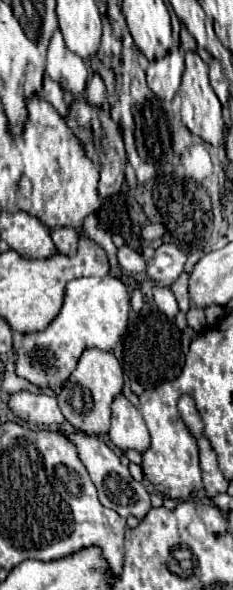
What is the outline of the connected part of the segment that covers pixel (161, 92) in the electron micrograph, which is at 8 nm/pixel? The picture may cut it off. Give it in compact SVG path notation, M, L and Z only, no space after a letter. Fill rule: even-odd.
M180 49L168 53L164 59L156 59L146 69L148 87L162 101L172 101L180 89L184 73L184 53Z

